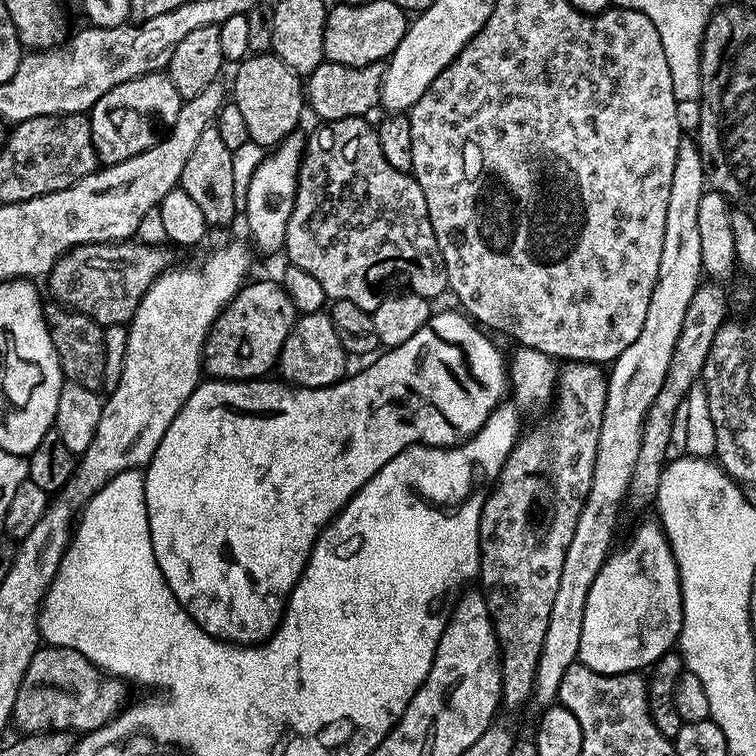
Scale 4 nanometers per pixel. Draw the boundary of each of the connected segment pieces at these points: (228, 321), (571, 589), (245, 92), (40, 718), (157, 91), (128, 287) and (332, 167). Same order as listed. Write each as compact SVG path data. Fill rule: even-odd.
M256 280L245 283L218 314L204 343L202 368L213 380L258 380L277 367L280 351L298 315L283 283Z
M688 138L681 139L674 178L670 184L662 262L658 266L658 278L650 298L650 310L646 310L642 334L638 334L638 338L634 338L634 342L630 342L630 346L626 346L626 350L611 361L607 373L608 394L594 462L594 478L584 499L578 526L574 528L574 538L570 538L566 562L562 562L562 578L558 578L558 594L554 594L554 607L550 610L550 622L546 626L546 638L542 640L542 654L538 658L538 670L532 687L532 700L540 703L540 706L557 703L562 674L577 663L582 642L582 614L586 614L586 594L590 594L594 578L613 551L616 518L620 514L620 503L625 503L630 478L638 462L644 419L654 398L658 398L658 390L662 390L666 382L678 334L682 334L682 322L686 322L686 310L690 310L690 298L694 298L702 283L704 267L702 238L698 238L698 204L702 202L705 191L700 145Z
M275 54L249 55L235 65L236 77L230 82L230 100L238 106L243 121L246 122L248 139L265 150L272 150L292 132L301 127L300 115L306 112L306 88L301 77L297 76L286 62L282 62Z
M45 645L35 652L23 675L11 721L24 734L94 732L108 724L125 707L126 688L122 680L101 672L78 651Z
M164 70L122 82L114 86L114 90L102 94L90 113L97 161L104 166L126 162L126 158L134 158L153 148L161 131L160 124L172 125L178 118L181 103L174 82L170 82Z
M135 238L121 240L110 244L80 244L58 258L58 262L46 277L48 288L52 291L51 299L65 308L74 310L78 314L86 314L101 326L109 324L127 325L133 314L138 310L146 290L150 290L152 283L162 275L165 270L173 267L171 247L164 244L142 244Z
M363 116L330 120L317 123L317 128L312 133L307 133L300 172L297 174L294 210L290 214L290 222L286 226L283 251L288 252L287 263L293 268L306 270L306 274L311 274L321 284L324 295L329 301L345 300L346 302L354 302L354 306L362 306L362 310L370 313L380 305L382 299L380 287L383 284L405 284L408 287L405 289L411 295L423 296L429 302L435 301L435 296L440 296L443 292L447 293L449 291L448 275L444 269L444 259L436 241L432 219L426 210L426 194L422 194L422 186L418 186L415 176L402 170L394 170L394 166L390 166L390 162L386 162L385 156L382 155L382 146L378 142L376 128L373 125L368 125L368 122Z

